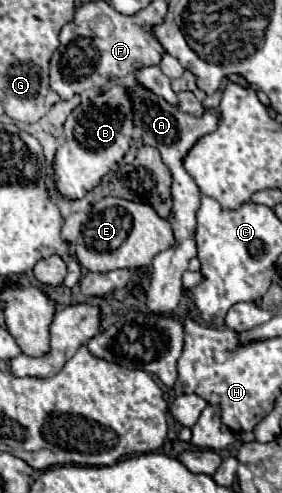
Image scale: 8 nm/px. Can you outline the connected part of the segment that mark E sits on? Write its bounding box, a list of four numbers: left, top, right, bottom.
[75,197,173,271]

